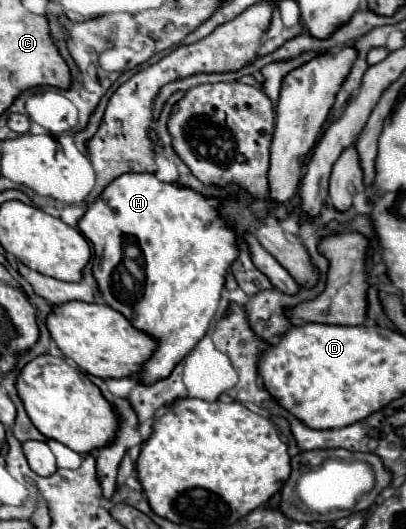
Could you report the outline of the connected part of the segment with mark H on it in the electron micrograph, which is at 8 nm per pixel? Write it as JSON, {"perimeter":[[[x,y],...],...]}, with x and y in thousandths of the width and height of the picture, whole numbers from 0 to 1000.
{"perimeter":[[[303,329],[298,336],[283,336],[259,359],[254,367],[234,378],[234,386],[224,386],[209,401],[209,408],[200,412],[195,420],[195,439],[229,457],[229,469],[234,469],[234,507],[229,507],[229,518],[239,526],[239,537],[249,541],[249,560],[254,567],[293,586],[313,605],[323,605],[323,612],[372,635],[382,635],[392,643],[392,654],[387,662],[377,665],[377,673],[357,684],[352,692],[352,703],[342,707],[342,718],[347,722],[382,722],[382,718],[397,718],[406,711],[421,707],[426,692],[451,681],[480,654],[485,647],[505,635],[530,590],[534,590],[534,578],[539,578],[539,563],[544,563],[544,548],[554,544],[554,518],[564,510],[564,503],[579,495],[584,488],[584,446],[579,446],[579,431],[539,405],[539,386],[544,378],[539,374],[515,374],[515,371],[500,371],[490,363],[480,363],[475,355],[461,355],[461,352],[441,352],[436,344],[397,344],[382,329]]]}

